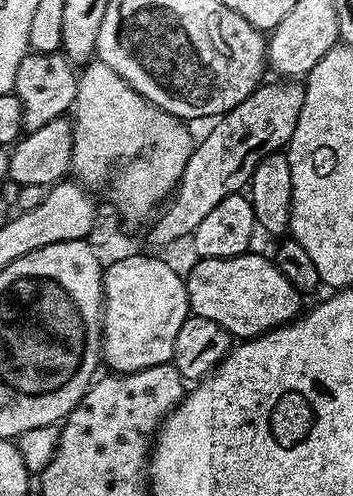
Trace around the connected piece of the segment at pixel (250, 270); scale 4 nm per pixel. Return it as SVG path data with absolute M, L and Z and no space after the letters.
M247 253L223 259L198 259L195 267L184 275L191 312L200 317L208 317L208 321L216 321L216 325L224 325L230 336L238 341L255 339L265 331L275 331L276 328L298 318L303 310L303 296L292 285L292 281L288 281L288 277L280 273L273 258L266 256L265 259L262 255L254 254Z

